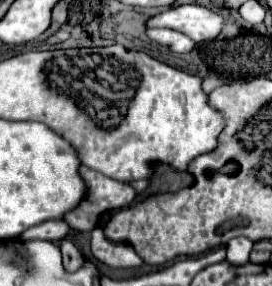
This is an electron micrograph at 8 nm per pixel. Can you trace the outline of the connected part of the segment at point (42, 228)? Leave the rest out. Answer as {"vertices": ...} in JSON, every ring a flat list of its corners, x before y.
{"vertices":[[63,219,59,221,45,221,45,223,39,223,31,229,27,229,19,239,43,239,43,241,59,241,59,239,65,239,69,235,71,227,67,227,67,223]]}

